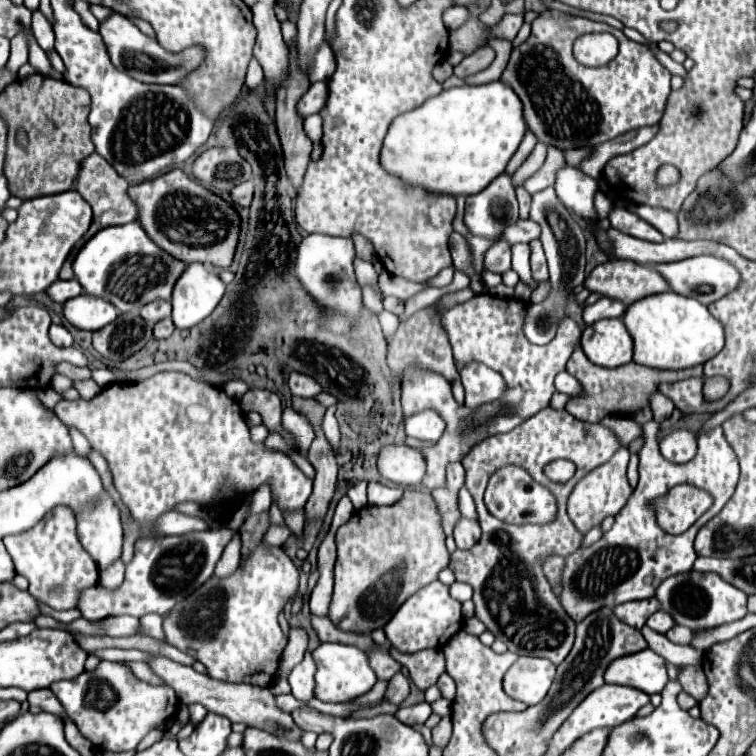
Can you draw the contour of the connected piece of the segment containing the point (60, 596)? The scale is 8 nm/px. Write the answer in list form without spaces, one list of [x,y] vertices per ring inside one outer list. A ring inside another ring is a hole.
[[[66,505],[54,507],[36,527],[28,529],[26,533],[6,537],[4,545],[16,565],[16,573],[30,581],[30,595],[56,611],[75,608],[78,595],[99,581],[98,566],[82,549],[76,537],[76,515]]]

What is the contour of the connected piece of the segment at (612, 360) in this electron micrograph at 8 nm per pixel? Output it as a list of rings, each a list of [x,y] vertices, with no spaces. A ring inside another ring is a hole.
[[[602,319],[588,325],[580,343],[586,357],[596,365],[618,367],[632,361],[634,341],[622,319]]]

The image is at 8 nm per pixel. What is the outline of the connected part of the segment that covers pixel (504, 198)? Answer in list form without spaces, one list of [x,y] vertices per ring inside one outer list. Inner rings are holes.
[[[500,175],[484,191],[466,199],[464,225],[476,237],[498,243],[502,239],[502,229],[516,221],[518,201],[508,175]]]

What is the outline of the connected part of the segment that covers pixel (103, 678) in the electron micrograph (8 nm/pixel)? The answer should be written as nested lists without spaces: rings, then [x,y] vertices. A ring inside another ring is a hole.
[[[100,661],[94,671],[50,685],[80,733],[102,751],[132,751],[160,723],[174,717],[178,699],[166,685],[150,685],[134,677],[122,663]]]

